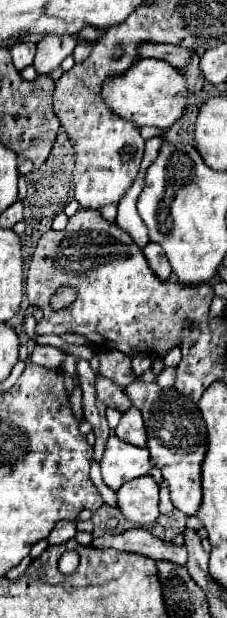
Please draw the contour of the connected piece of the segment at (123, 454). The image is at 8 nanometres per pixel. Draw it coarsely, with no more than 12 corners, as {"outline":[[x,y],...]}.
{"outline":[[112,435],[100,459],[110,489],[150,473],[148,449]]}

